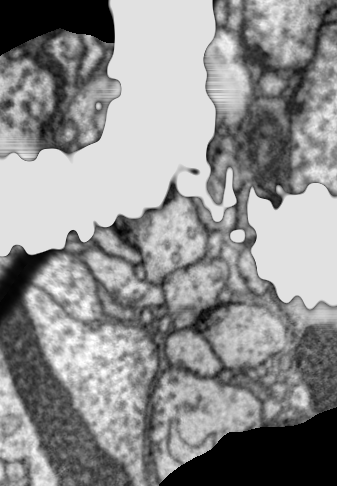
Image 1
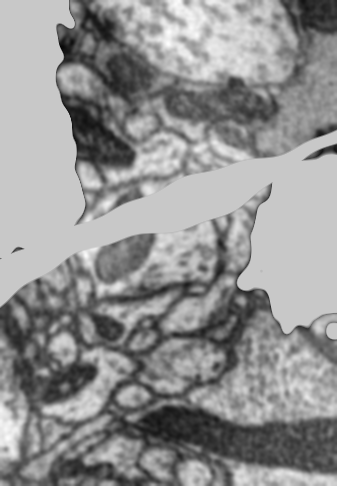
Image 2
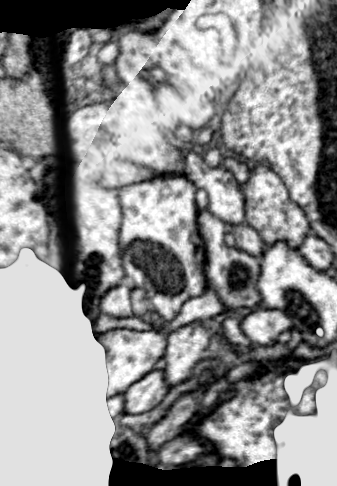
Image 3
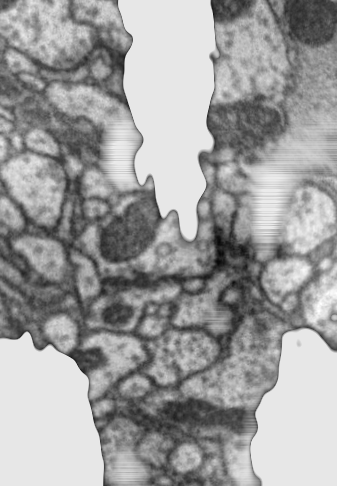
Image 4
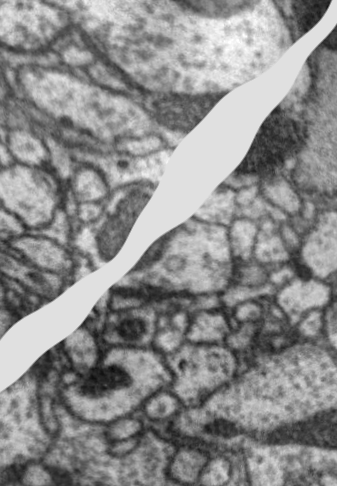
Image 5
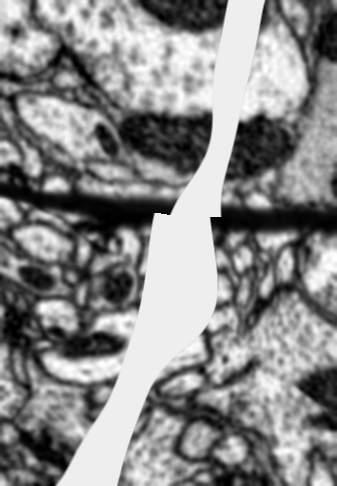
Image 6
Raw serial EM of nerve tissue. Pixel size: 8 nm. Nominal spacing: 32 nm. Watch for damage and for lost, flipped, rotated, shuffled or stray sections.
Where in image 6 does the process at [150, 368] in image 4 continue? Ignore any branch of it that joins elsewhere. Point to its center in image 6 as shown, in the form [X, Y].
[232, 354]

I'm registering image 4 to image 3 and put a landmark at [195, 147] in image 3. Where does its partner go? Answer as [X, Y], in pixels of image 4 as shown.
[244, 277]

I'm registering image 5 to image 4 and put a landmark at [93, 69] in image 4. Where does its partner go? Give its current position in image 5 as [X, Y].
[63, 53]

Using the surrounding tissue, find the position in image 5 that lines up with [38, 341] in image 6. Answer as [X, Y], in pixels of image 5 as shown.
[68, 378]

